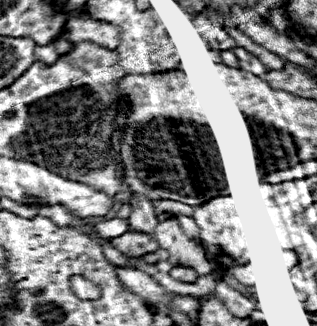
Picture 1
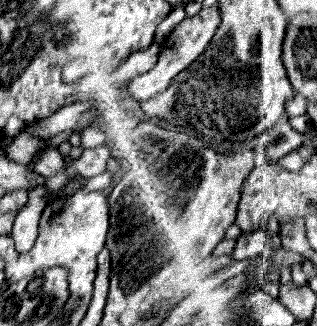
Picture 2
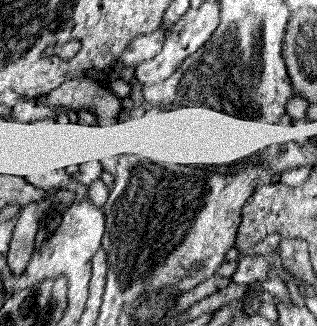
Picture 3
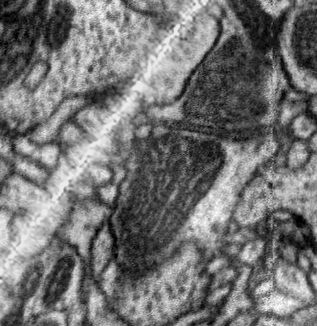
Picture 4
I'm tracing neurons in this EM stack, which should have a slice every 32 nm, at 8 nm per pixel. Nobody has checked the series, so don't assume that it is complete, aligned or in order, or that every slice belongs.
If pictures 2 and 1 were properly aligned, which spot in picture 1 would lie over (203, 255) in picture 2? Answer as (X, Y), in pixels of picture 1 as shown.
(244, 74)

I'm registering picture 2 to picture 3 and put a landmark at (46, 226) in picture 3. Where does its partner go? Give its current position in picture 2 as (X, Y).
(50, 216)

